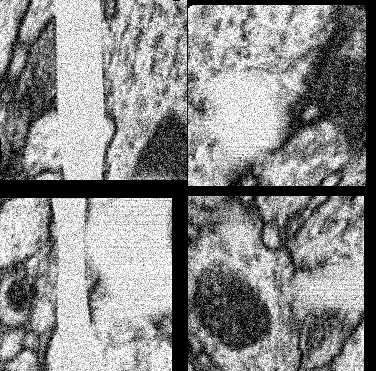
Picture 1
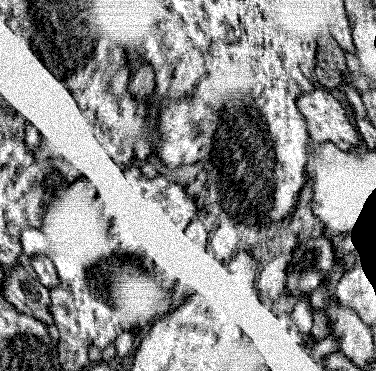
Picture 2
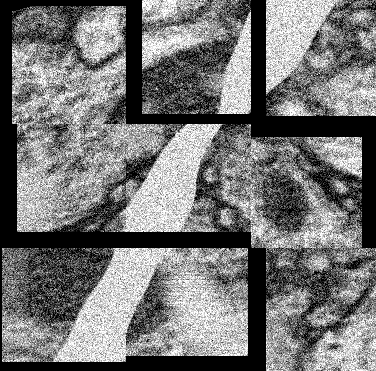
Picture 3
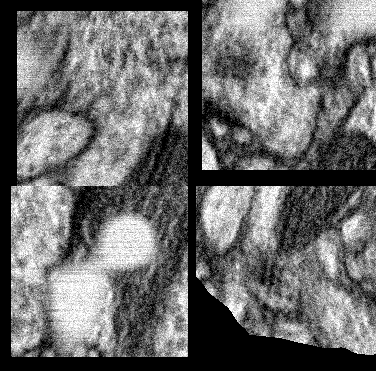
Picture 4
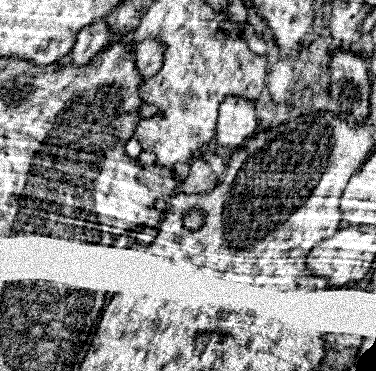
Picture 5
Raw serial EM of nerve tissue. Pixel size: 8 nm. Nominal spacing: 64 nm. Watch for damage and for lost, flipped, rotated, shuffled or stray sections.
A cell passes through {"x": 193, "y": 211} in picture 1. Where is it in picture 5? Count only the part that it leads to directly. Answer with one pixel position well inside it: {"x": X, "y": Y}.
{"x": 200, "y": 178}

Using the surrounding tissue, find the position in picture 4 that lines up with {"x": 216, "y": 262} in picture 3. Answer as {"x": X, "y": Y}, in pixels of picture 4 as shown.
{"x": 114, "y": 336}

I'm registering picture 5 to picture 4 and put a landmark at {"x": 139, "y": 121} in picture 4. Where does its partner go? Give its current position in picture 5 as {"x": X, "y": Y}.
{"x": 259, "y": 267}

